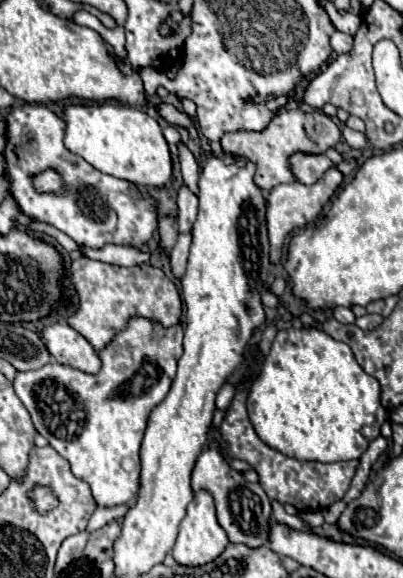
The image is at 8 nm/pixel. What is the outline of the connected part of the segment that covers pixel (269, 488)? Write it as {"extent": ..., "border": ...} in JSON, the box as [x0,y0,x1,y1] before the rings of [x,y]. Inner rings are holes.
{"extent":[220,383,358,511],"border":[[[238,383],[238,393],[232,405],[228,407],[228,415],[220,427],[222,439],[228,445],[228,453],[234,459],[248,461],[260,475],[260,485],[266,491],[270,499],[294,505],[298,511],[316,511],[326,509],[334,501],[342,499],[344,493],[350,487],[350,481],[356,473],[358,461],[338,461],[338,463],[316,463],[316,461],[298,461],[292,457],[286,457],[284,453],[268,447],[254,431],[248,415],[246,415],[246,395],[248,387],[244,383]]]}

